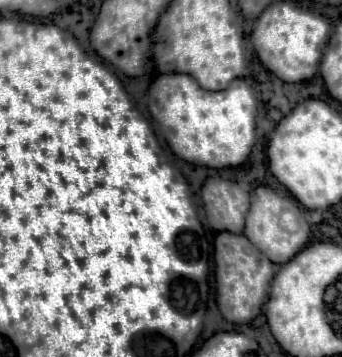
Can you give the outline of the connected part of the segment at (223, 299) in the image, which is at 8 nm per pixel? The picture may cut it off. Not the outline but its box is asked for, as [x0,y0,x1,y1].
[215,231,273,323]

